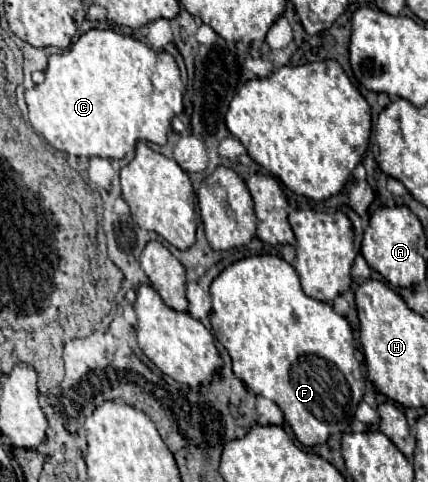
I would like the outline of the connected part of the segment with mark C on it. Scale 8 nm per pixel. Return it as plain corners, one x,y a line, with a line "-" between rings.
91,29
83,33
69,51
49,57
45,81
27,89
25,101
33,129
41,133
51,147
77,157
123,159
139,141
151,141
157,145
167,143
171,119
184,110
184,91
179,67
171,55
165,51
153,51
145,43
111,29

